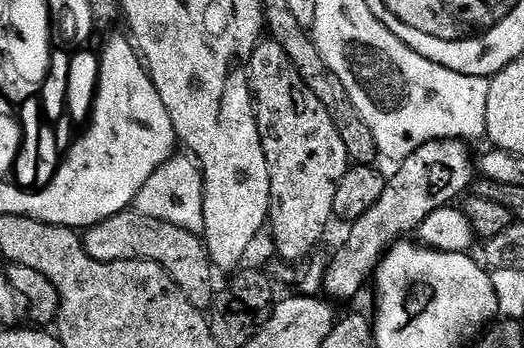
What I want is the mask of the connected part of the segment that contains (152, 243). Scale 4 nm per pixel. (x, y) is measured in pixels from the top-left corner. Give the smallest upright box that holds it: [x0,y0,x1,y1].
[82,209,214,309]

